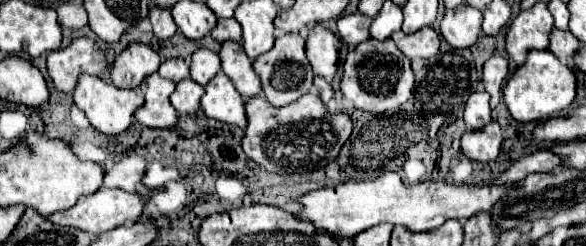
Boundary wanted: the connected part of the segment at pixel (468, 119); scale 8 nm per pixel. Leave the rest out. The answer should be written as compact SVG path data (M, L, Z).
M475 92L469 96L465 104L465 124L469 130L481 130L491 122L491 108L489 108L489 94Z

